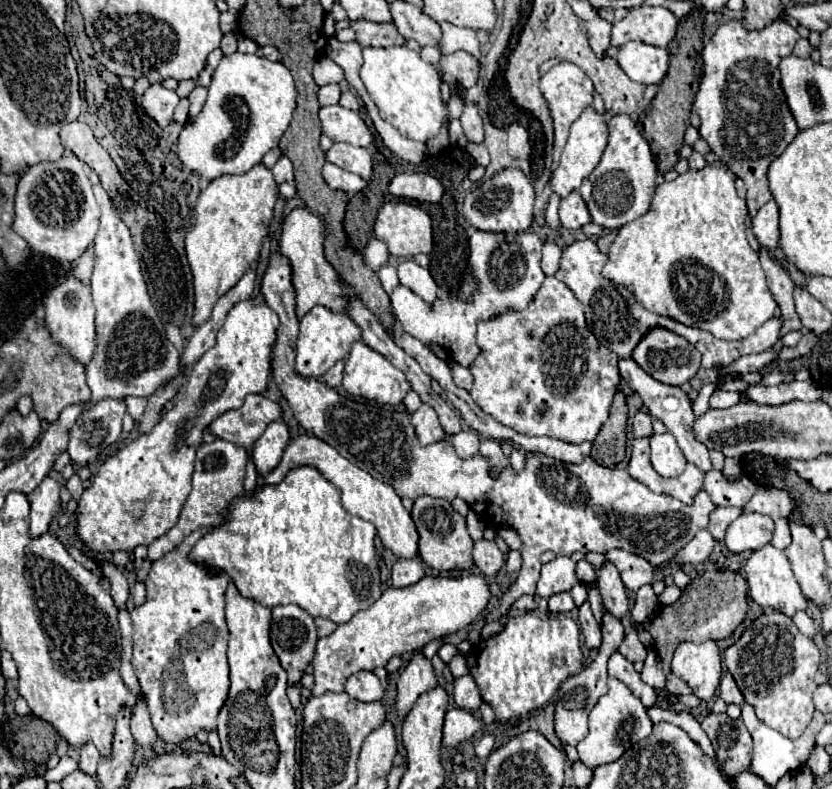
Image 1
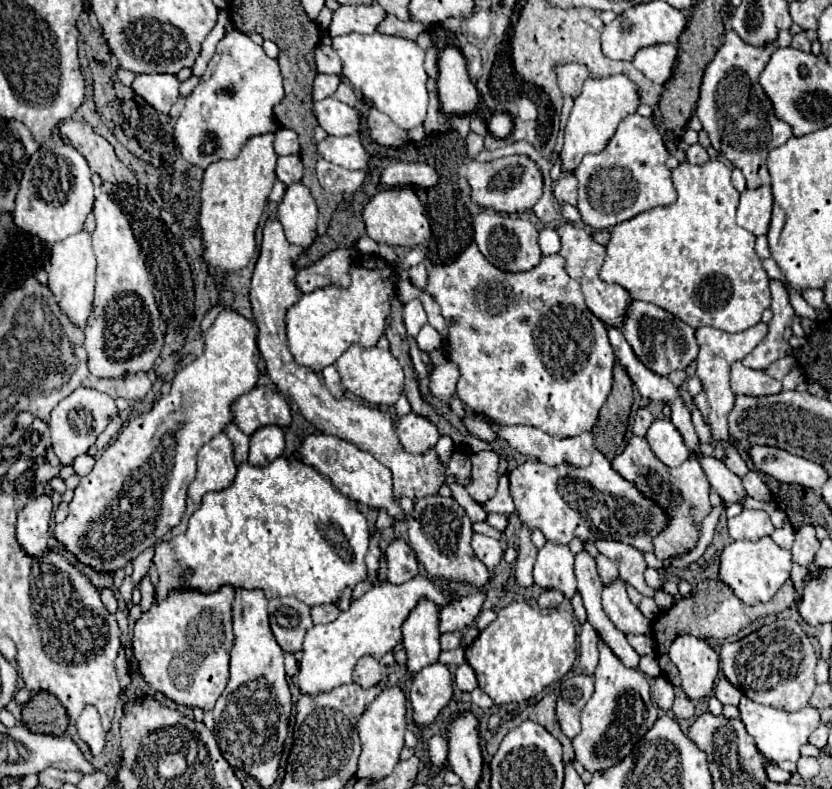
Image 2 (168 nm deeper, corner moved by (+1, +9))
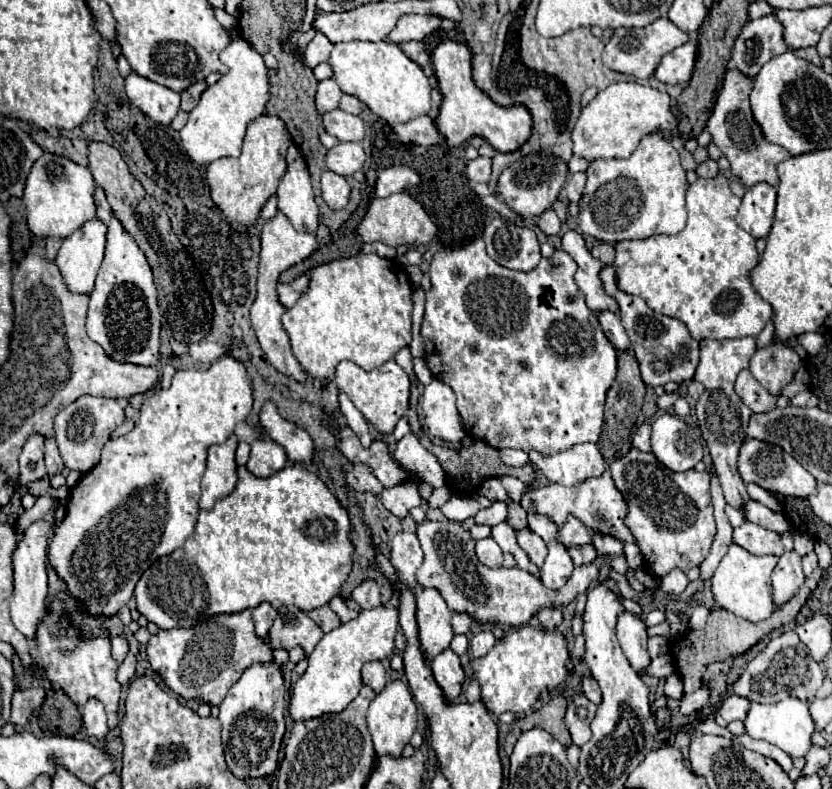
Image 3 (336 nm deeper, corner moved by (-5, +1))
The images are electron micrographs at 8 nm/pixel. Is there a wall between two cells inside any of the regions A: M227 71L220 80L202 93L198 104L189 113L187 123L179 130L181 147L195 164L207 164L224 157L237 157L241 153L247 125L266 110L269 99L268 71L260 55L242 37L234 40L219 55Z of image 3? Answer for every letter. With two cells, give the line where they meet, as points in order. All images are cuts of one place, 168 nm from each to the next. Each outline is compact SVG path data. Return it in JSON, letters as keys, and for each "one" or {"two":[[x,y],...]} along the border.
{"A":"one"}

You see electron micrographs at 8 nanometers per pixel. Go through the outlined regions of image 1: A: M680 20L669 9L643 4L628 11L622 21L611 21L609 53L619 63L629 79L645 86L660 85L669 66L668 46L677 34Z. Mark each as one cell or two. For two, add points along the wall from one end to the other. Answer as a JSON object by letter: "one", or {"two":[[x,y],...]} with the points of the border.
{"A":{"two":[[667,48],[647,44],[641,40],[630,40],[621,45],[614,54]]}}

